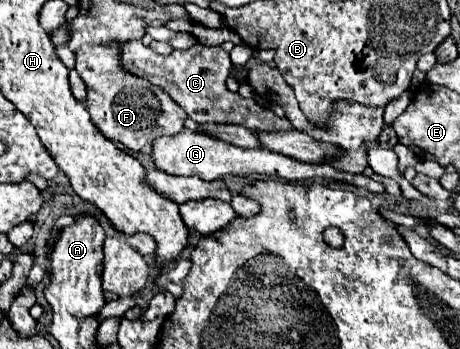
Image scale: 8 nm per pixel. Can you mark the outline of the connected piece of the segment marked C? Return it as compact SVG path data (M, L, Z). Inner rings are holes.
M127 40L119 44L119 52L123 56L125 72L131 72L133 76L145 76L147 82L163 88L187 112L187 116L199 124L239 124L259 132L293 130L287 118L277 118L273 110L259 106L253 98L245 100L237 92L227 90L225 80L231 74L231 60L221 46L209 48L195 44L187 50L173 50L169 56L161 56L149 50L141 40Z

